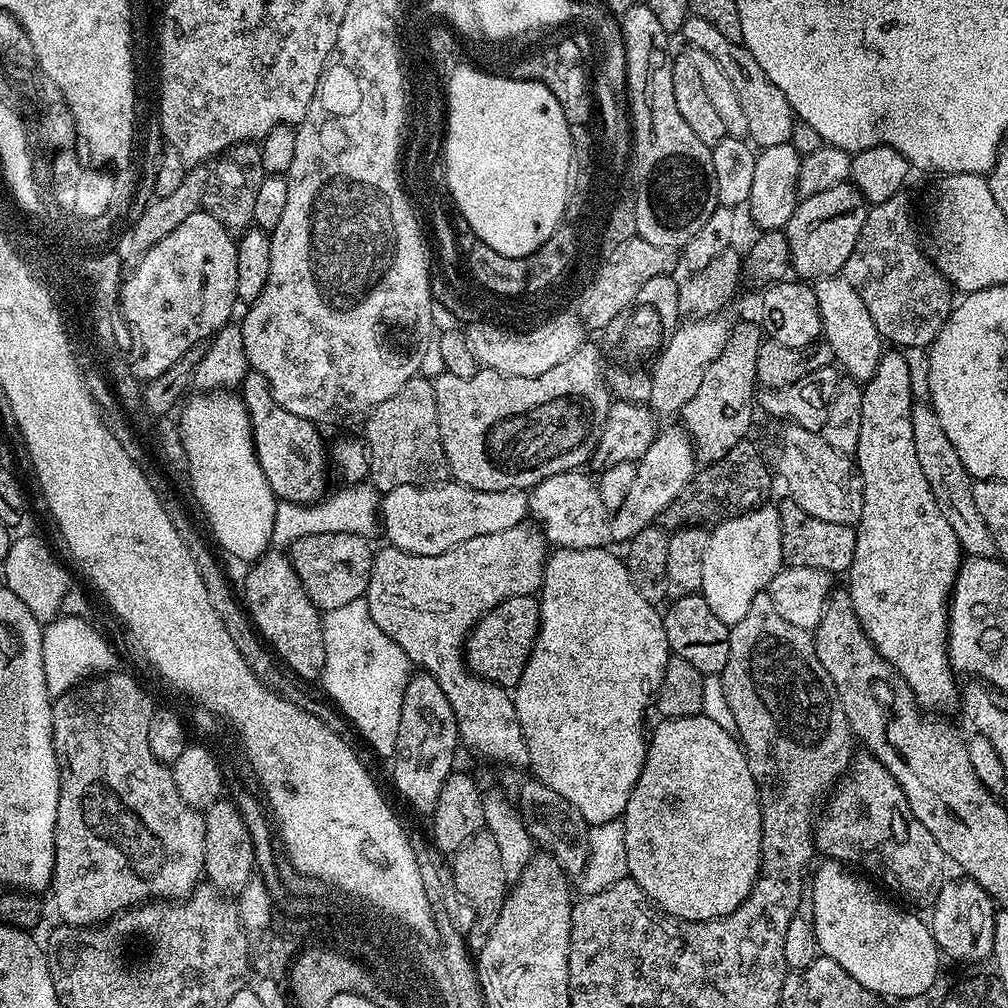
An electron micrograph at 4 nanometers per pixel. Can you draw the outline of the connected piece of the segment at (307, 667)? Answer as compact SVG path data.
M269 550L251 565L252 568L244 576L244 598L242 604L257 633L266 641L267 647L282 661L283 667L293 677L301 676L304 680L319 681L326 666L326 646L324 645L324 622L320 609L310 602L298 574L294 570L291 559L275 550Z

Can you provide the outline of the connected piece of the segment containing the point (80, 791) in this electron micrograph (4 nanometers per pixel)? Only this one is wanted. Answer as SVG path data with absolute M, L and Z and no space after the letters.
M121 670L93 678L71 692L63 692L52 700L52 745L60 771L60 789L58 790L58 814L56 815L56 833L54 834L54 870L50 893L56 903L56 912L68 926L86 928L104 923L125 908L135 908L145 902L179 902L196 891L204 876L204 851L206 850L206 826L203 815L197 809L182 802L178 786L172 777L169 765L162 763L154 754L150 754L150 718L154 703L144 693L144 688L132 676Z

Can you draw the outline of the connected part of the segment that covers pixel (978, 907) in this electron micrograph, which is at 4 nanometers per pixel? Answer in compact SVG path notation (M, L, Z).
M971 878L949 879L930 909L930 927L939 951L956 960L988 960L994 946L994 922L997 909L981 884Z

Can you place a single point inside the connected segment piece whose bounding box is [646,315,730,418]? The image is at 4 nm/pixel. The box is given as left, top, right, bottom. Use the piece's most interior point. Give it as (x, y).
(685, 355)

